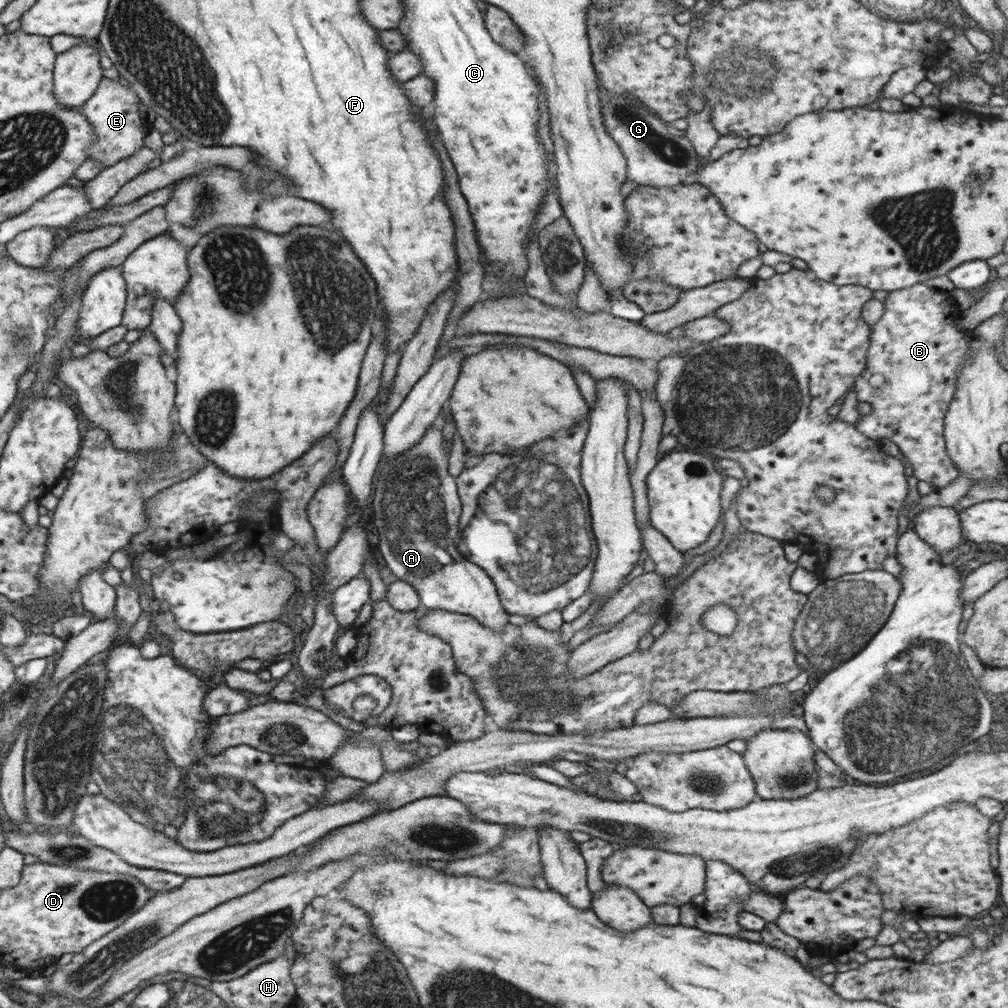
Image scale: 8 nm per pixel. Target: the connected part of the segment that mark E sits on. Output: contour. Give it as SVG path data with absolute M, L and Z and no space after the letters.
M106 77L100 81L94 94L80 107L82 116L97 134L97 140L93 140L93 145L89 148L88 159L97 160L105 169L144 147L143 140L152 126L140 118L139 102L139 96L132 88L128 89L118 81Z

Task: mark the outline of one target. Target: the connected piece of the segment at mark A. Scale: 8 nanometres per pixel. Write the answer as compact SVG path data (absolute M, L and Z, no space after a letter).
M434 423L427 428L419 443L404 450L402 455L395 456L375 475L372 524L376 525L376 532L380 534L380 552L392 576L396 576L396 580L407 581L417 590L421 607L470 615L491 631L501 631L509 622L496 585L481 566L468 561L464 550L454 544L454 539L461 533L459 518L462 504L456 480L448 472L449 456L445 444L447 442L440 426Z

